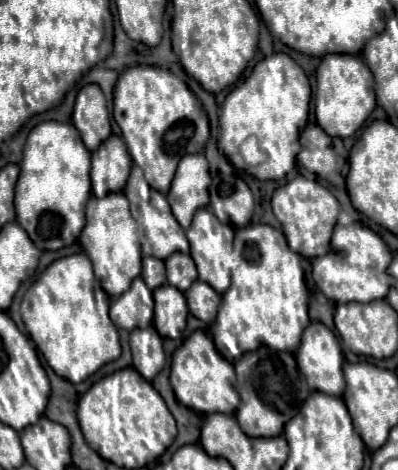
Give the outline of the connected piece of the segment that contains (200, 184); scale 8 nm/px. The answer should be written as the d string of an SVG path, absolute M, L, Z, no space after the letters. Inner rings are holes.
M202 153L182 157L172 187L168 191L168 203L172 207L174 217L184 229L190 227L194 213L210 203L208 187L210 173L206 157Z

